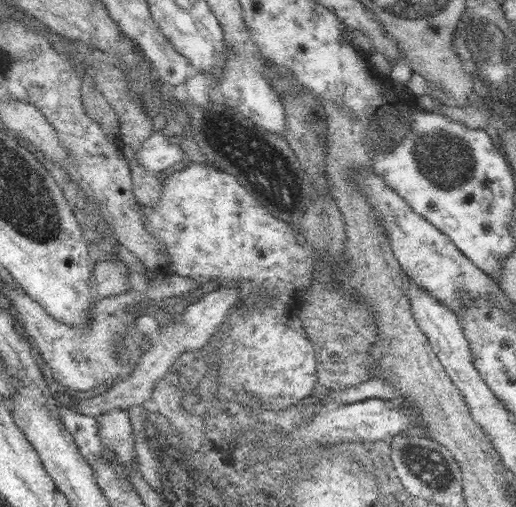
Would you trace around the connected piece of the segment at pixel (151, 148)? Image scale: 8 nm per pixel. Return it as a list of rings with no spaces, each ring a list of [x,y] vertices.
[[[155,131],[153,139],[143,143],[143,147],[139,149],[137,159],[141,163],[145,163],[149,173],[159,173],[159,171],[169,169],[169,167],[179,169],[179,167],[187,165],[187,155],[183,151],[183,145],[181,143],[171,143],[169,139],[171,137]]]

